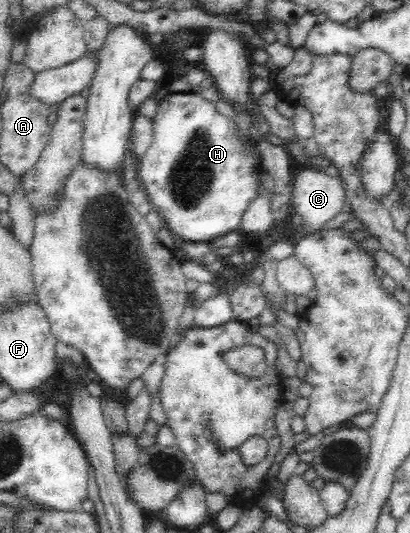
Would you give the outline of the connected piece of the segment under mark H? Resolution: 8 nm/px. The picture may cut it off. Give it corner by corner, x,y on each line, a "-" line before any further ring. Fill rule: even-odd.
169,92
162,100
157,103
157,113
153,117
153,139
152,144
148,146
148,150
144,153
144,156
138,162
138,182
140,187
147,194
147,200
151,206
151,209
156,211
159,217
164,218
166,226
172,232
172,234
179,241
192,241
192,242
209,242
213,238
222,236
238,230
240,221
244,218
244,212
248,210
250,201
257,195
259,189
260,178
257,176
257,170
260,168
259,150
256,145
254,148
247,148
249,144
237,134
236,123
232,118
226,117
219,113
213,102
210,102
206,98
202,98
198,93
172,93

